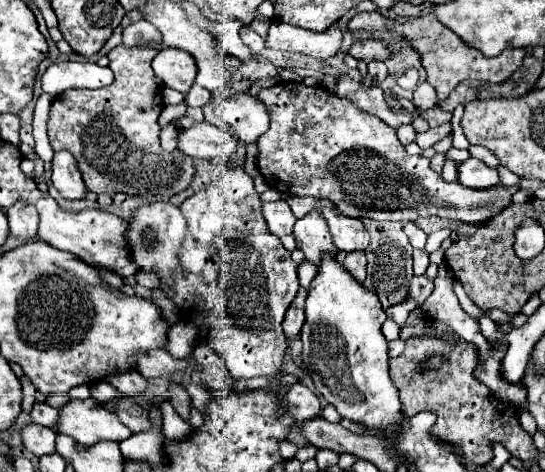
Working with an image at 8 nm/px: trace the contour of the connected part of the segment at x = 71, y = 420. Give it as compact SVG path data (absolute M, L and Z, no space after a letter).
M92 398L70 400L60 410L60 424L56 432L72 436L84 448L90 448L100 440L122 442L132 436L132 430L128 430L114 412L106 410Z

